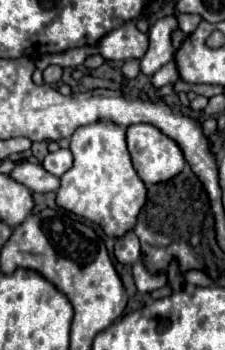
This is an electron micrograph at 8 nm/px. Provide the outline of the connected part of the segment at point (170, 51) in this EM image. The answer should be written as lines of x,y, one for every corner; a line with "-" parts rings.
174,16
160,18
152,30
150,30
150,48
144,54
140,66
146,76
154,76
164,64
174,60
174,48
172,48
172,30
178,28
178,22

